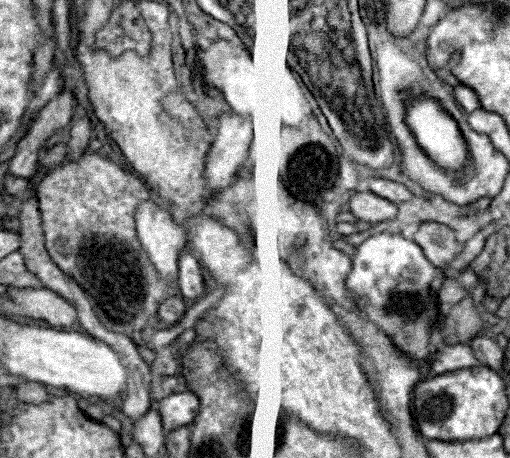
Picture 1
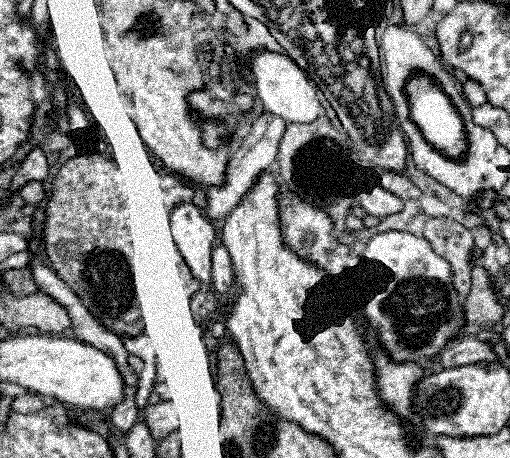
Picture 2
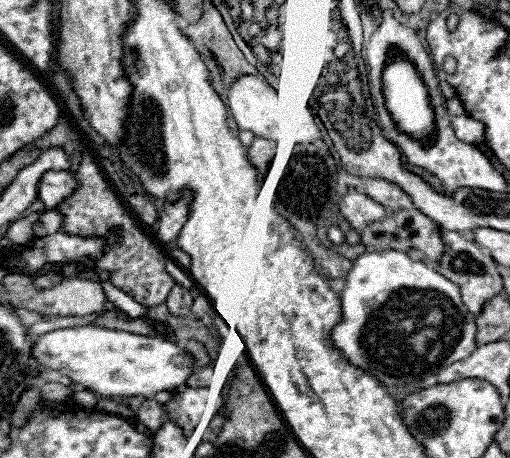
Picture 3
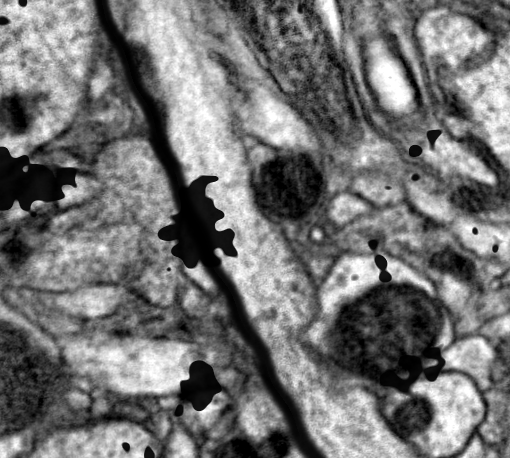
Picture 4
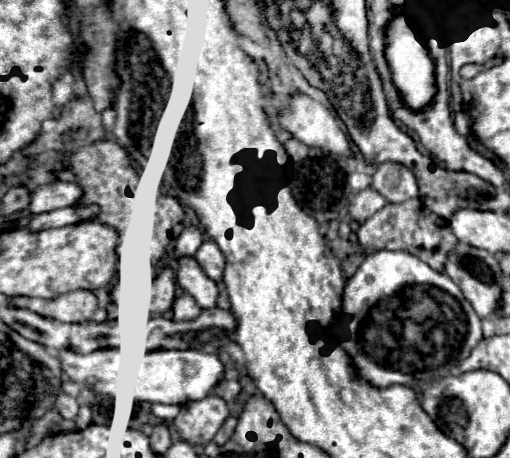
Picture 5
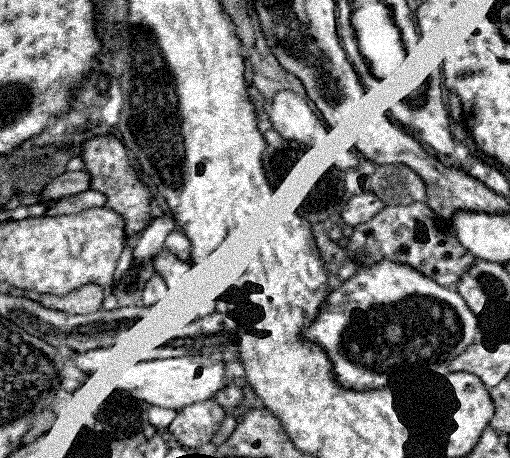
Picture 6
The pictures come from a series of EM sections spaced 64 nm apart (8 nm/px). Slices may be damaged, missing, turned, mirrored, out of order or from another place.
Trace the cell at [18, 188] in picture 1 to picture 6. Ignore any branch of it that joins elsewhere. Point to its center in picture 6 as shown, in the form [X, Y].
[72, 183]

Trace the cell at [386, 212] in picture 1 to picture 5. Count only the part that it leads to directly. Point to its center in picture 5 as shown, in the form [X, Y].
[367, 202]

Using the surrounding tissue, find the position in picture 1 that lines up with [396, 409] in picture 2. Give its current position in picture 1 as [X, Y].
[397, 413]

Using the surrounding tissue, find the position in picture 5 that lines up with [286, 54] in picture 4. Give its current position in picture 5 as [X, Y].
[314, 53]

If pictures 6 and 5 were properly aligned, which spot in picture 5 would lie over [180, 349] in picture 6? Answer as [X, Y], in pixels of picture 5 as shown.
[184, 343]

